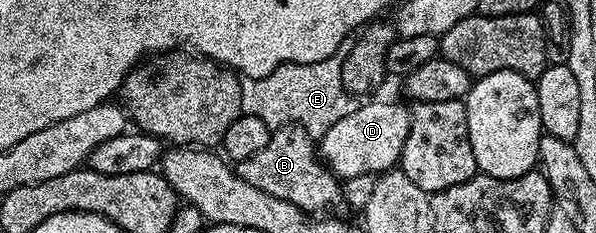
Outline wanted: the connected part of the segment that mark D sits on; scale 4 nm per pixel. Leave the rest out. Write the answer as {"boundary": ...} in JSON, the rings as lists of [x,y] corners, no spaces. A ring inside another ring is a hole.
{"boundary":[[[361,102],[342,121],[334,121],[325,135],[319,136],[318,155],[329,171],[341,180],[358,177],[359,174],[379,176],[387,173],[400,162],[400,154],[406,145],[412,120],[409,108],[400,103]]]}

